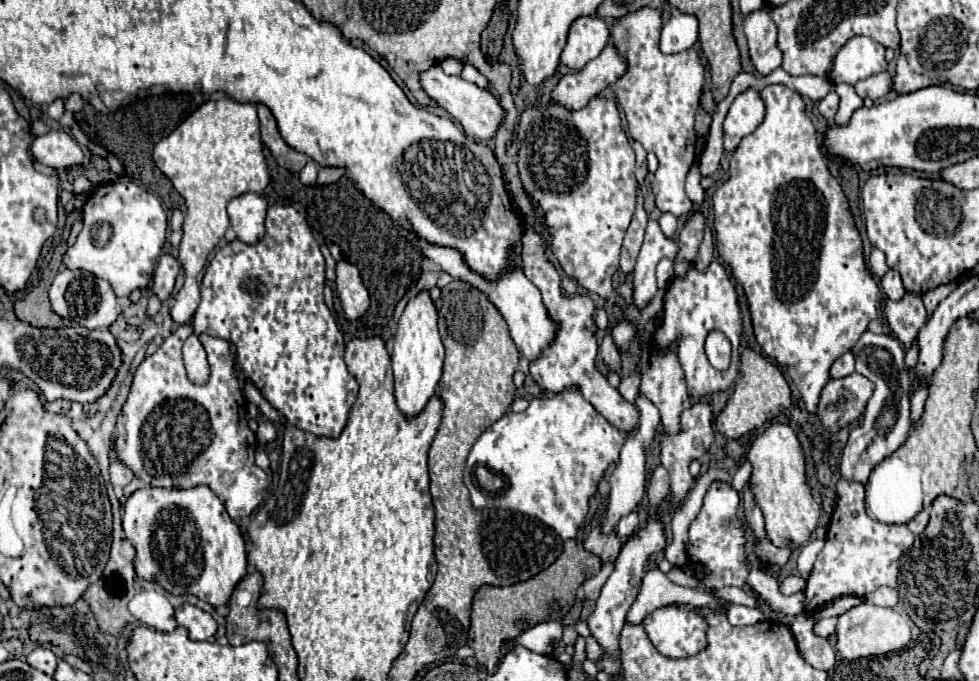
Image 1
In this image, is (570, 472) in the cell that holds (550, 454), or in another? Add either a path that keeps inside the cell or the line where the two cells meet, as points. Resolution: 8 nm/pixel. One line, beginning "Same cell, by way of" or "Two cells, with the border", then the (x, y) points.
Same cell, by way of (567, 464)

